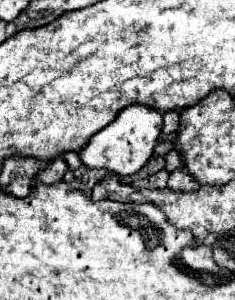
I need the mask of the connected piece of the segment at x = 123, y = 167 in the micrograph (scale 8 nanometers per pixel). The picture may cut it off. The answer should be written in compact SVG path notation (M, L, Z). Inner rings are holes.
M139 104L127 106L117 114L117 118L109 126L99 130L87 142L87 146L83 146L83 150L79 152L81 162L89 168L105 168L105 170L119 174L119 176L135 174L151 158L153 148L161 136L161 128L163 128L161 112L147 108L147 106L139 106Z

